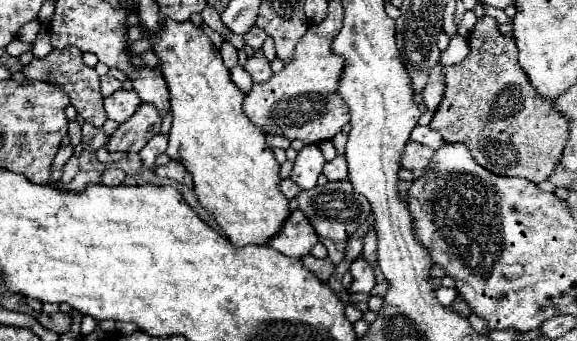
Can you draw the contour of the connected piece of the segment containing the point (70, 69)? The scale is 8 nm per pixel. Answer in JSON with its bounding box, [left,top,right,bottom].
[23,49,107,127]

